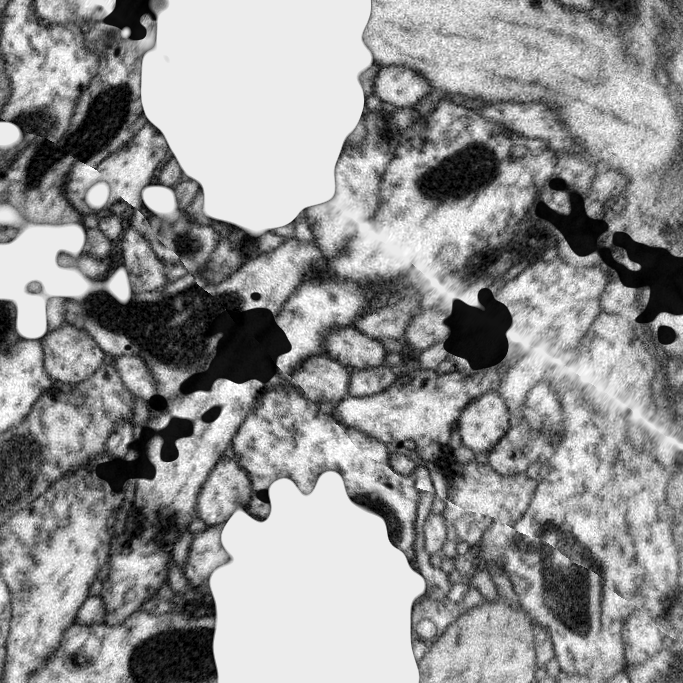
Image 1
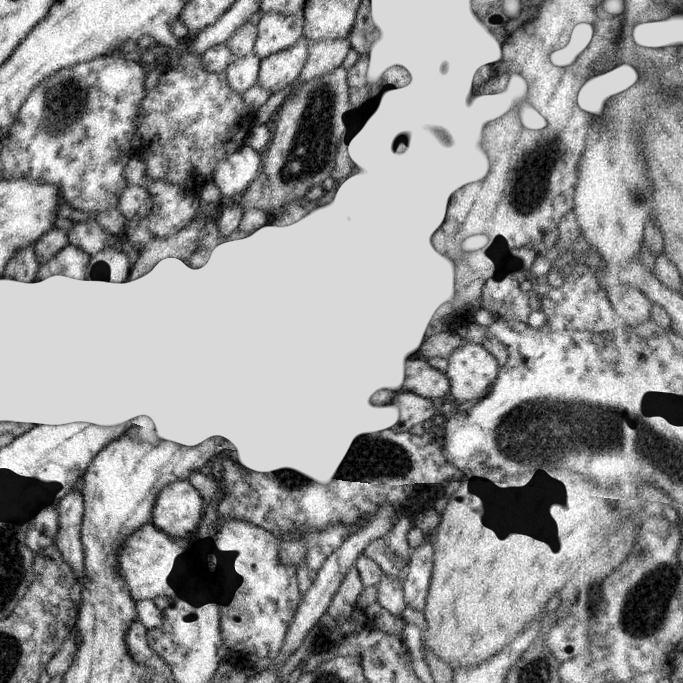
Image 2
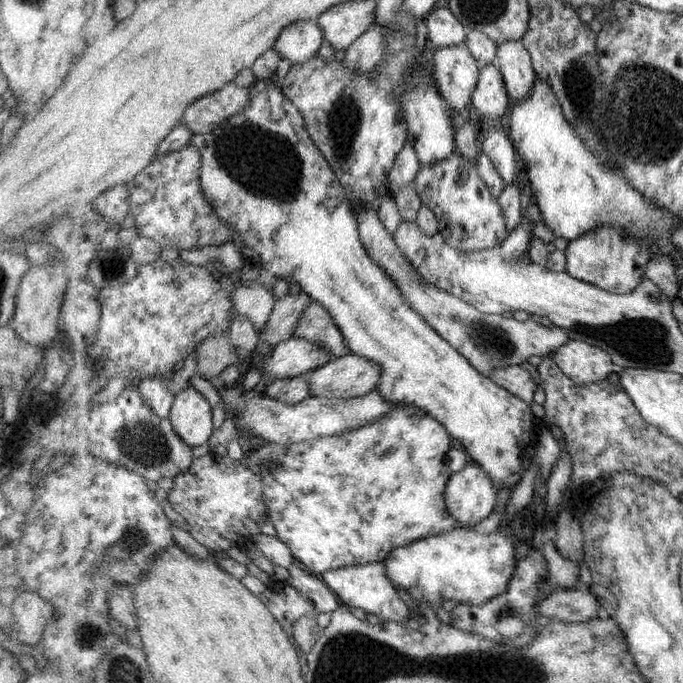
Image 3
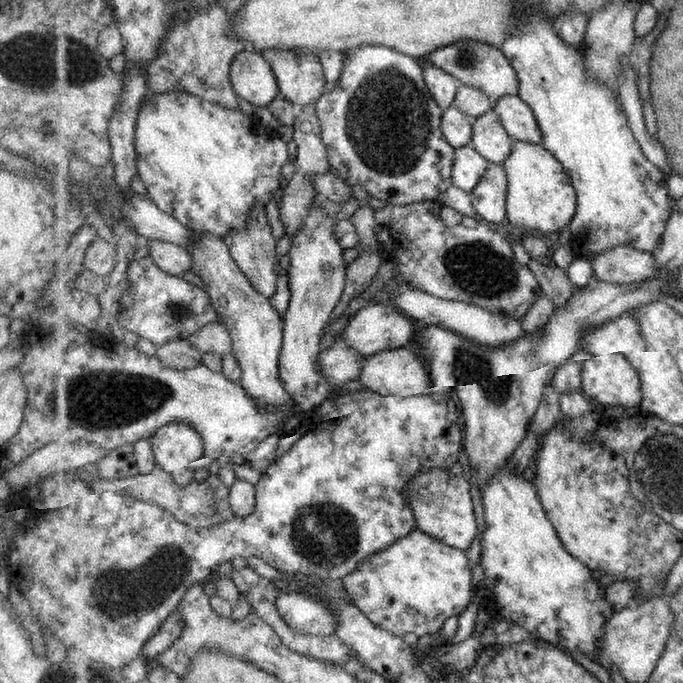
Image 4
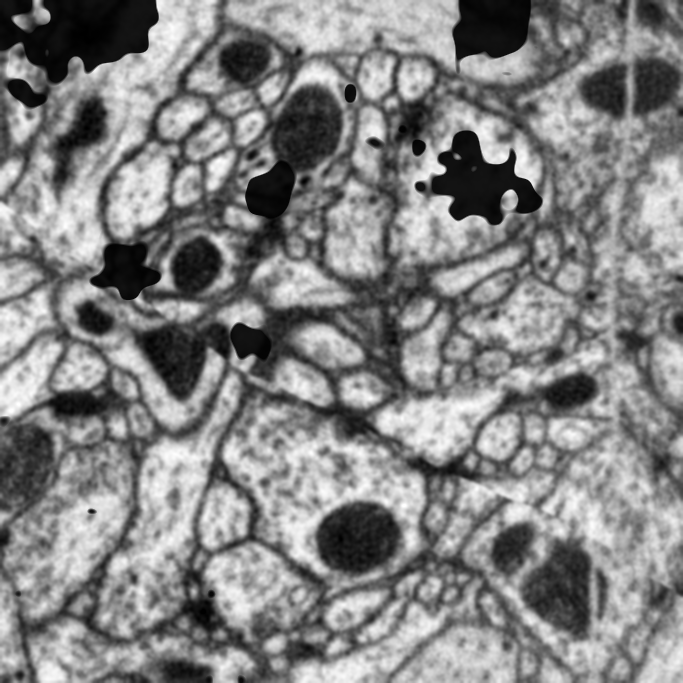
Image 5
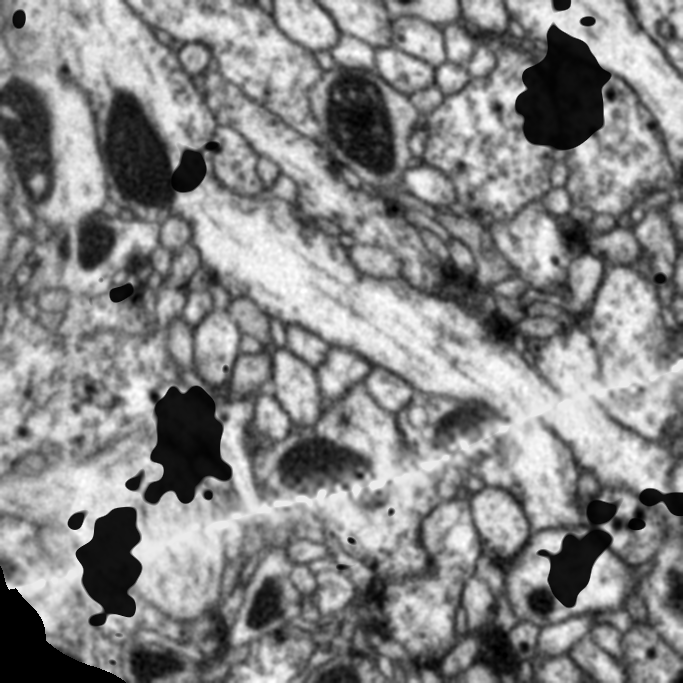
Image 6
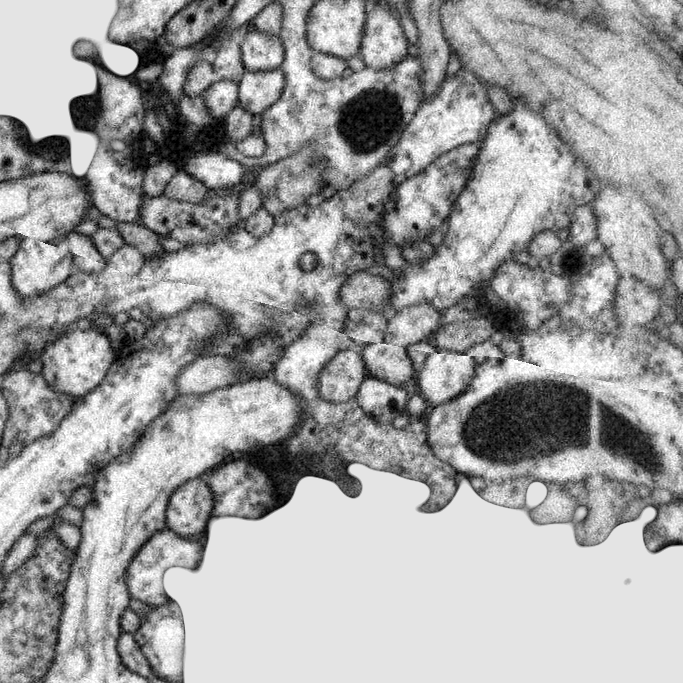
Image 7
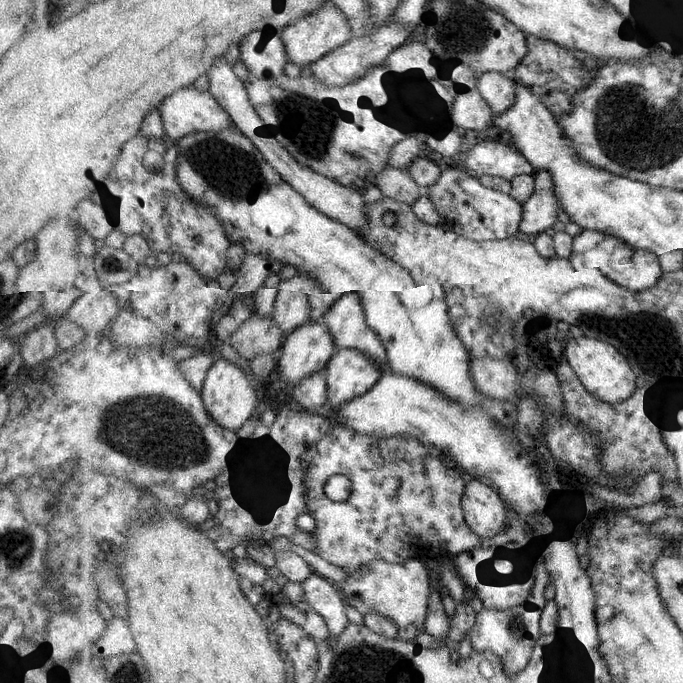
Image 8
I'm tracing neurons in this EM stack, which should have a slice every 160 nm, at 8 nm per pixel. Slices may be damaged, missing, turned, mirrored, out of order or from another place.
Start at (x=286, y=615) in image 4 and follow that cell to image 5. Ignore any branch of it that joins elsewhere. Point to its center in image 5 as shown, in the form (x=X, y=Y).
(x=348, y=611)

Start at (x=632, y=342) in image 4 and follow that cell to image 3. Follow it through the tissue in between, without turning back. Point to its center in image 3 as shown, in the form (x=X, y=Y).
(x=667, y=397)

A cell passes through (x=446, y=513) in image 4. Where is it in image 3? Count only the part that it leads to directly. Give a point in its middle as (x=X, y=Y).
(x=472, y=495)

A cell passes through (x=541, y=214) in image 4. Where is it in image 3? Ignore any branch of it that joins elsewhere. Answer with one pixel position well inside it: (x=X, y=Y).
(x=571, y=191)

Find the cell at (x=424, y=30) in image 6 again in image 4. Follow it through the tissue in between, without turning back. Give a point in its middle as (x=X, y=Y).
(x=444, y=88)

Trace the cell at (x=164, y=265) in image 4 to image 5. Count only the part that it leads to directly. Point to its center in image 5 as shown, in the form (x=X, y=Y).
(x=494, y=288)

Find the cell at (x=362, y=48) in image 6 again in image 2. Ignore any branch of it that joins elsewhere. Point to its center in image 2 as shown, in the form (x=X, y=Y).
(x=322, y=57)

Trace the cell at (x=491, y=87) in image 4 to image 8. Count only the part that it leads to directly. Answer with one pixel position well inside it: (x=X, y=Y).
(x=467, y=32)

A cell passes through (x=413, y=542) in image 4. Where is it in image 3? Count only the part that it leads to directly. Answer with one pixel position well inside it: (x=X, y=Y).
(x=472, y=567)

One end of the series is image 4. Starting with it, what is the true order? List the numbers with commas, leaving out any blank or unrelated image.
4, 5, 1, 3, 8, 7, 2, 6

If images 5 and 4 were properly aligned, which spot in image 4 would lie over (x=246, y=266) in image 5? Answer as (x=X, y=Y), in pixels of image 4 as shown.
(x=422, y=270)

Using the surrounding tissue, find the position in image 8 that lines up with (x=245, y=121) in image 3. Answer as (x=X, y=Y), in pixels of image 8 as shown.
(x=204, y=128)

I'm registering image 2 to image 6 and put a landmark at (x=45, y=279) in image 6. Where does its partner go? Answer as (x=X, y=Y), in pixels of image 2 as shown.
(x=646, y=280)

